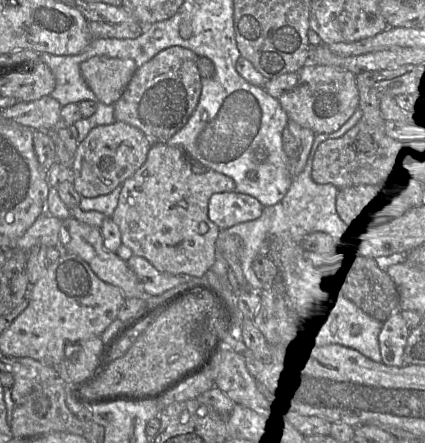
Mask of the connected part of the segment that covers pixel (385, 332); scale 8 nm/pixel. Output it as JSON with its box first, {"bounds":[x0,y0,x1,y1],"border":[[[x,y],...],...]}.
{"bounds":[378,311,409,367],"border":[[[400,311],[393,313],[383,322],[378,343],[381,362],[384,365],[396,367],[404,365],[403,355],[409,332]]]}

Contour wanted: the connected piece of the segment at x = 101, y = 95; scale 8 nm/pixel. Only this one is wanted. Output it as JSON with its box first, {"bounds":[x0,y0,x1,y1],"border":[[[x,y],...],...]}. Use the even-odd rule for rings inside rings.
{"bounds":[80,56,138,104],"border":[[[94,56],[80,64],[81,75],[98,100],[115,104],[138,67],[132,59]]]}

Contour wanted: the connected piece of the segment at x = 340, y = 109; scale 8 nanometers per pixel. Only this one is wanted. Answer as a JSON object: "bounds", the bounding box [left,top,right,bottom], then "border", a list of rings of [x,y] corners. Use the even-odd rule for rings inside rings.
{"bounds":[278,64,358,133],"border":[[[305,64],[298,71],[296,86],[278,98],[288,118],[317,133],[337,131],[358,108],[356,76],[337,66]]]}

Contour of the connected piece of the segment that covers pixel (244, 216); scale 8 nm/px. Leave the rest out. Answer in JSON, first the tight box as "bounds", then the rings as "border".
{"bounds":[208,192,264,229],"border":[[[234,192],[215,193],[209,201],[208,216],[220,229],[256,220],[264,206],[251,195]]]}

